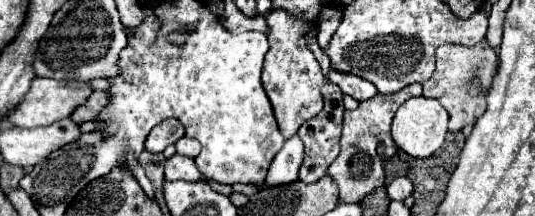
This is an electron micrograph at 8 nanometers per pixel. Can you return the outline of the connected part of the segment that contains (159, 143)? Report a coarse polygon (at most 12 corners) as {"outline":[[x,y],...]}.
{"outline":[[166,119],[152,129],[146,151],[162,153],[184,137],[184,125]]}

